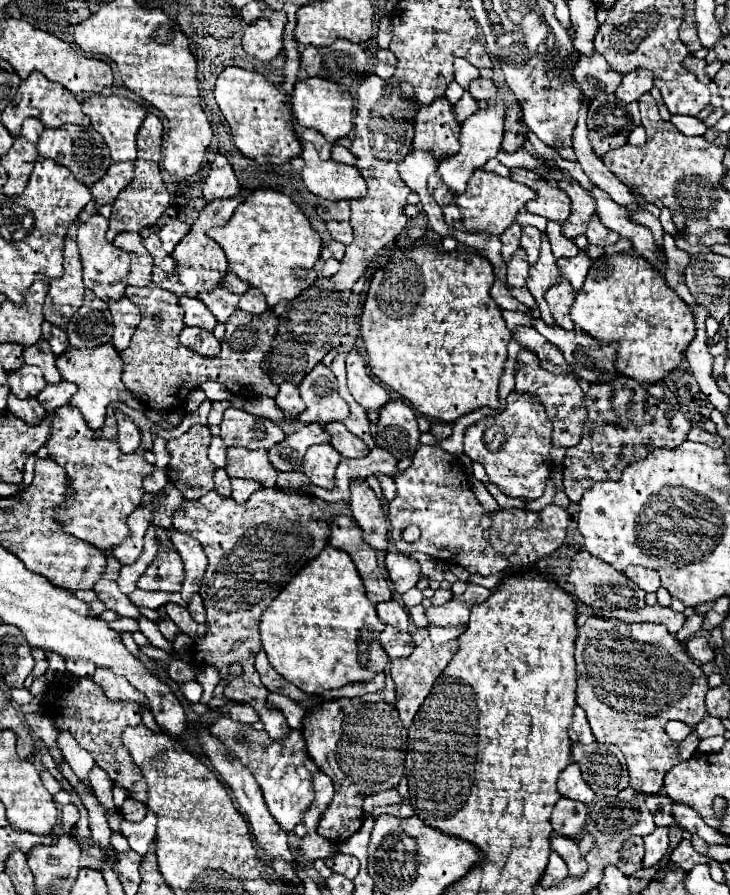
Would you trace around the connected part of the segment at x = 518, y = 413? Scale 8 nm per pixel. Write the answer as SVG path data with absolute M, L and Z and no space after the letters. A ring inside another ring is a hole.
M510 393L506 399L506 409L484 417L482 421L470 425L464 435L464 453L484 465L492 483L496 483L506 495L522 499L538 499L546 489L546 479L550 475L550 433L552 423L546 417L542 405L536 397L524 397Z

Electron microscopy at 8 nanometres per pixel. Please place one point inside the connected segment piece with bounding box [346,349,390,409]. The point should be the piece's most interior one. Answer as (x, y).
(365, 389)

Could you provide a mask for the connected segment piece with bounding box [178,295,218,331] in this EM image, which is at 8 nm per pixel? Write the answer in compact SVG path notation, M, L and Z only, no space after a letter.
M180 295L178 301L180 301L180 307L184 309L184 323L188 327L202 327L202 329L214 331L218 321L216 317L212 317L212 313L208 313L208 307L200 299Z

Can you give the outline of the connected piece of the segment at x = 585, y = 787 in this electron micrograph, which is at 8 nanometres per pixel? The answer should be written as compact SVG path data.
M570 763L558 777L558 789L564 797L574 799L574 801L582 801L584 805L594 801L594 791L590 789L590 785L582 779L580 767L576 763Z

